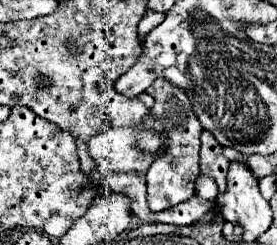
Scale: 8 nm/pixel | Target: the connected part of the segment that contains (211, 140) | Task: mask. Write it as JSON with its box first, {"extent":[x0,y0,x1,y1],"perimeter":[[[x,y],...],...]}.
{"extent":[201,131,229,193],"perimeter":[[[203,131],[201,135],[201,173],[209,175],[211,179],[217,181],[219,193],[225,193],[227,189],[227,171],[229,171],[229,159],[223,155],[221,145],[217,139],[209,133]]]}

